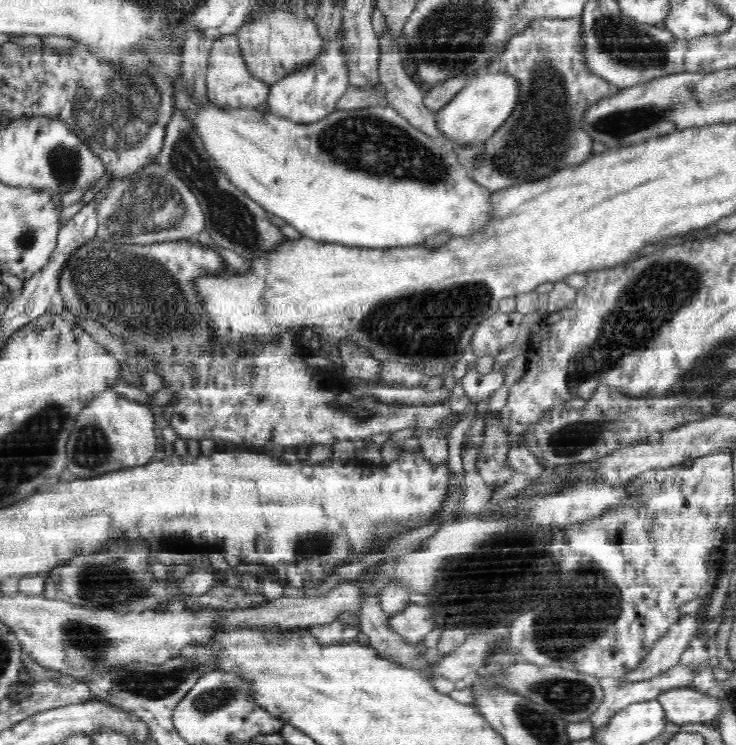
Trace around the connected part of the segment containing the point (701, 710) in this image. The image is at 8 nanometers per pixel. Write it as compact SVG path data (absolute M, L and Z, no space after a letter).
M676 687L660 692L658 701L666 712L667 720L685 728L694 723L716 726L720 716L720 701L708 694L688 687Z

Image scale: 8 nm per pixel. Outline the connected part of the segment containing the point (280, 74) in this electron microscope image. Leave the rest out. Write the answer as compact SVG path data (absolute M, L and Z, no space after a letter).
M274 7L261 11L260 16L254 18L254 22L243 25L235 35L249 74L269 86L275 85L288 74L311 68L323 53L325 45L314 20L308 17L298 18L292 12L284 12Z

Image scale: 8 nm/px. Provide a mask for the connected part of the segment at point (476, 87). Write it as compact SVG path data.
M496 70L472 76L452 100L437 111L437 131L448 143L462 147L481 146L512 115L518 99L517 81Z

